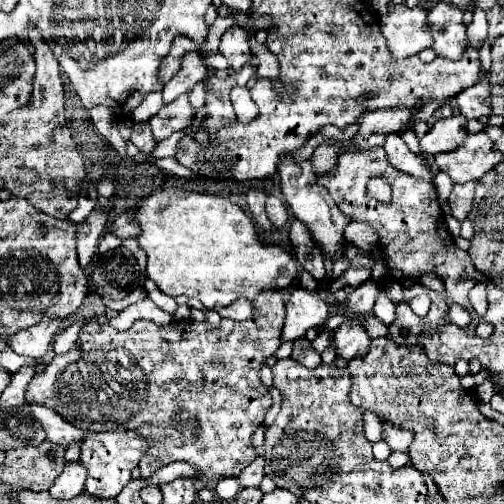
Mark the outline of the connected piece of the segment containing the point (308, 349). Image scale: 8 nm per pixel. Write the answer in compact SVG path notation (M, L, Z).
M306 339L294 341L292 359L296 359L298 363L302 363L306 369L316 369L316 367L322 363L320 353L316 353L316 349L314 349L314 347L310 345L310 341L306 341Z

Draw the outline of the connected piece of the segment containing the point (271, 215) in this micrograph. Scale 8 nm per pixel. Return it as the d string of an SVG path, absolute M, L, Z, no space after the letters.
M270 195L270 197L268 197L268 219L272 221L272 225L274 225L276 229L286 227L288 219L290 219L286 205L284 205L276 195Z

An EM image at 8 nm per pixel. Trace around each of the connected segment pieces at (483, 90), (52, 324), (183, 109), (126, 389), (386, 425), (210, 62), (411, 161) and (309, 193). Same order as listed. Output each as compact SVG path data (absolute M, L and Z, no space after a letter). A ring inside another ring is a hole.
M488 79L476 83L474 87L460 91L456 95L456 105L460 109L462 115L466 115L468 119L480 119L480 117L488 117L492 113L490 109L490 87L488 87Z
M42 321L38 325L32 325L28 329L10 335L10 339L4 341L18 355L44 357L58 331L60 331L60 321Z
M188 95L180 97L178 101L172 101L170 105L164 105L158 111L158 115L154 115L150 119L154 139L162 141L162 139L170 137L174 131L180 131L180 129L188 127L194 117L196 117L196 111L192 109ZM168 107L170 107L170 111L168 111Z
M266 289L254 297L254 317L242 323L222 319L216 327L206 321L174 321L158 327L152 321L136 321L128 331L116 331L104 323L88 323L68 353L52 357L44 369L36 371L26 389L26 403L42 403L84 431L136 431L148 441L148 451L140 459L142 479L174 461L186 461L200 469L200 481L238 477L256 459L250 437L272 405L272 395L262 385L260 369L282 343L282 319L282 293Z
M380 417L382 423L382 439L390 445L392 451L408 451L408 445L412 443L412 433L394 427L388 419Z
M219 52L216 54L206 55L206 57L204 57L204 61L208 66L208 69L218 69L218 71L224 71L225 69L227 72L229 68L225 57Z
M386 135L386 143L384 143L384 149L388 153L388 161L390 165L394 165L396 169L412 175L412 177L418 177L418 179L426 179L426 181L432 181L434 179L434 173L432 169L422 163L422 157L414 155L404 139L400 135Z
M282 155L282 163L278 163L278 177L280 177L282 195L284 195L286 203L290 205L294 217L300 219L302 223L306 223L306 227L310 229L310 233L312 233L316 239L318 239L318 235L322 235L322 247L324 247L326 257L330 257L334 263L336 263L338 259L342 259L342 257L344 257L344 253L342 253L342 247L344 247L342 235L344 235L344 227L346 227L352 219L350 219L348 215L344 215L344 213L336 207L336 203L334 203L334 199L330 197L328 189L316 183L316 181L318 181L318 175L316 175L316 171L314 171L310 159L298 163L298 161L292 159L292 155Z

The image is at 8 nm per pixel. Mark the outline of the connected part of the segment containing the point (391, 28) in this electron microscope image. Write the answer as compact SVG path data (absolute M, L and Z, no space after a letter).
M394 3L388 5L388 13L380 17L380 27L382 27L382 33L386 37L386 43L390 47L390 53L394 55L394 59L406 59L406 57L418 55L420 51L432 47L432 35L428 29L426 11L428 9L424 9L424 7L410 9L406 5L394 5Z

